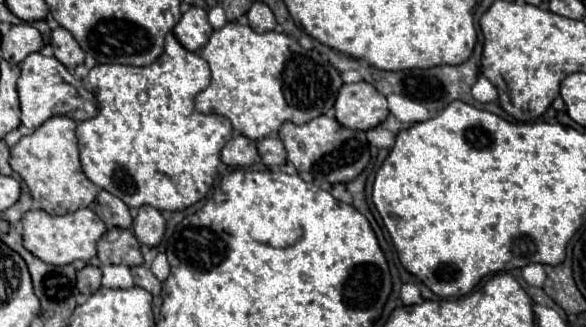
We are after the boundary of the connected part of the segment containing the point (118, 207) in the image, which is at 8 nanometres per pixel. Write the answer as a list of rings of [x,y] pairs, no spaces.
[[[101,190],[97,200],[93,202],[93,212],[109,226],[117,226],[117,228],[129,228],[133,218],[129,208],[123,204],[123,200],[119,200],[117,196]]]

